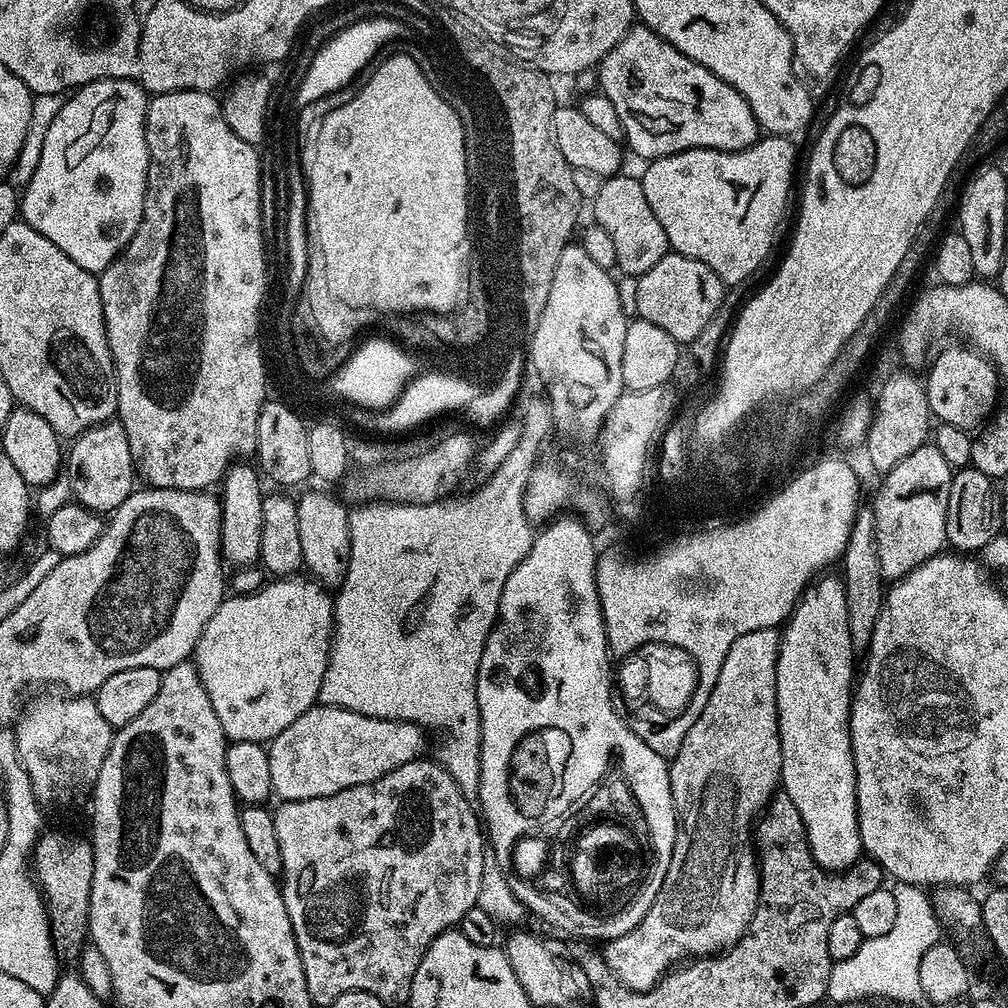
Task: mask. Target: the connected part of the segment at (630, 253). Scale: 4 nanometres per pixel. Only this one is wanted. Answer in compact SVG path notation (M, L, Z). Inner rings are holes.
M617 174L599 181L600 189L592 200L591 219L606 234L610 234L614 242L614 254L616 255L616 268L624 271L629 278L641 276L654 262L668 255L668 239L666 230L662 230L662 222L650 210L650 202L646 202L646 190L642 190L639 179L634 175L624 176Z

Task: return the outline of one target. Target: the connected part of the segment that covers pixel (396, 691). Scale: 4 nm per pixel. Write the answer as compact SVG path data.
M493 474L488 482L475 491L469 491L464 494L461 500L447 500L441 498L434 500L430 504L393 504L391 502L364 502L359 506L353 507L349 511L350 518L350 566L346 570L346 578L338 586L340 593L334 596L334 635L332 638L332 649L328 655L328 665L326 666L326 674L322 678L322 686L320 687L320 704L329 704L331 708L345 708L346 710L354 710L358 714L366 714L374 718L382 718L383 720L405 720L411 724L417 724L418 727L431 730L437 728L440 732L448 732L444 736L444 741L440 744L439 763L447 768L450 778L454 778L454 782L462 790L462 794L466 799L476 802L480 799L480 707L476 701L476 679L478 678L478 666L482 662L482 650L486 646L486 638L492 632L492 627L496 624L496 615L500 613L500 599L502 598L502 590L506 586L506 578L510 578L510 574L515 570L526 558L526 554L530 550L534 539L534 528L528 519L526 510L524 509L524 497L520 494L520 488L525 491L528 489L528 483L524 480L524 476L498 476Z

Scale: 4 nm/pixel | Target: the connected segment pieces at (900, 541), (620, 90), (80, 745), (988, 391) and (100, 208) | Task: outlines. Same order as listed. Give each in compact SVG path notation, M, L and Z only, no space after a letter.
M929 442L914 454L902 458L894 470L883 473L880 489L876 492L876 504L871 505L876 519L876 540L881 574L888 582L908 576L922 562L941 555L945 551L946 506L950 502L950 482L953 469L938 454L935 443Z
M633 26L621 38L618 46L606 54L606 58L598 65L598 88L610 102L614 102L614 110L618 110L618 118L622 118L624 140L644 162L657 160L660 156L669 156L685 152L691 148L713 148L719 152L740 152L761 139L762 129L754 118L746 98L734 90L718 74L706 70L694 58L686 58L670 42L666 42L654 30L643 26Z
M56 694L60 696L44 696L41 700L36 700L32 705L27 705L26 711L17 719L14 725L16 733L16 749L18 750L18 758L22 762L22 766L26 770L26 774L30 774L30 786L34 786L34 798L40 803L41 809L48 808L68 808L71 804L80 804L89 799L92 794L92 788L96 784L98 774L102 770L102 762L106 762L106 754L112 745L112 737L114 729L106 722L106 718L102 718L102 714L98 714L98 706L95 699L91 695L74 696L71 694Z
M956 344L953 348L942 349L936 361L934 356L927 365L928 376L924 380L924 389L933 417L939 423L976 430L992 416L998 404L998 372L991 360L971 347L963 347Z
M122 78L95 80L75 89L65 99L54 122L50 122L50 130L46 130L46 142L34 178L23 185L18 209L23 223L50 238L62 254L78 262L87 272L106 271L132 241L142 222L144 195L148 189L146 114L149 99L144 87Z

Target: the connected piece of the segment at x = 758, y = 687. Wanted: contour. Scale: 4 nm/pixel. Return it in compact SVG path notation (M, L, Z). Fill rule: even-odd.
M776 628L750 630L746 634L734 638L730 650L726 650L726 662L722 662L722 670L718 670L718 682L714 682L714 690L710 690L706 710L702 710L702 714L698 714L698 722L694 722L694 726L690 726L690 730L682 742L682 750L678 750L676 757L670 761L668 769L670 790L674 794L674 810L678 818L678 832L677 837L674 838L674 854L670 858L670 870L666 870L662 890L658 890L658 898L654 898L650 910L646 910L642 922L638 922L638 926L634 926L634 930L607 941L602 948L606 966L610 966L613 974L630 990L635 992L650 990L681 962L688 962L693 958L707 958L733 948L748 931L756 908L760 905L760 869L758 856L754 851L754 821L758 814L768 807L768 801L777 795L778 789L781 787L782 746L778 738L778 714L776 713L776 663L779 653L780 632Z

